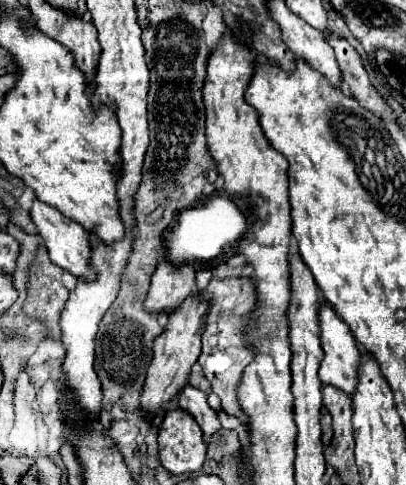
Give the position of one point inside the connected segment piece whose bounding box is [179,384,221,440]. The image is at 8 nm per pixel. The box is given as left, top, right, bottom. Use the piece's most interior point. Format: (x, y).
(194, 401)

